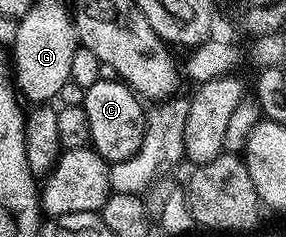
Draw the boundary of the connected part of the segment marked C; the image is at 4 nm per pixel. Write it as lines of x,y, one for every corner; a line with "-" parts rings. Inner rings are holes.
114,79
111,85
106,81
94,81
84,89
90,145
107,163
128,159
140,147
146,130
147,114
141,103
139,94
121,79

